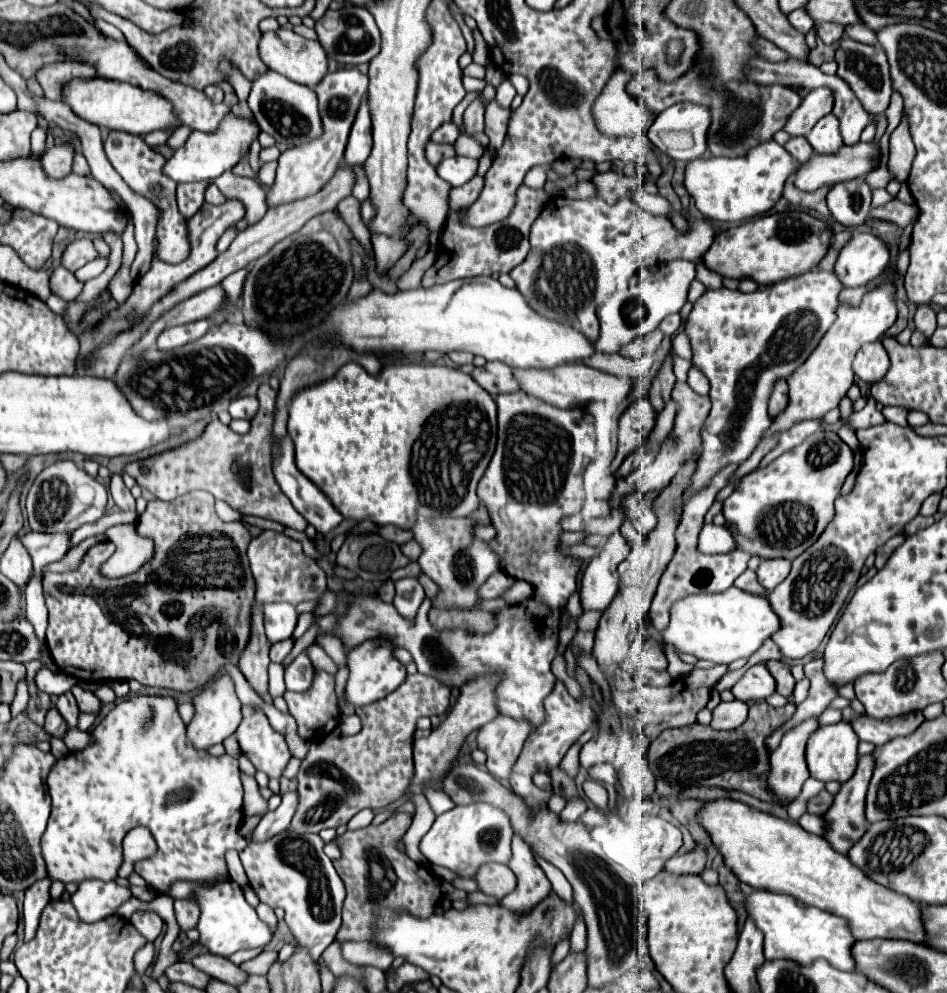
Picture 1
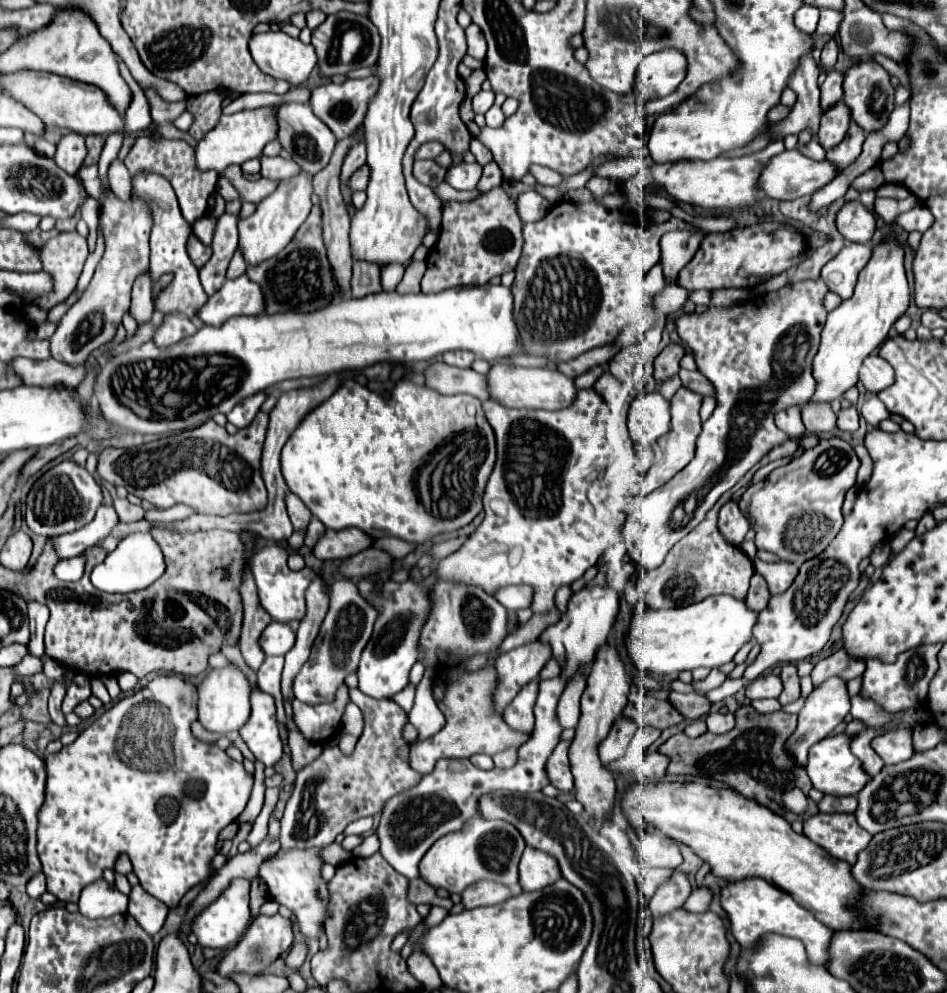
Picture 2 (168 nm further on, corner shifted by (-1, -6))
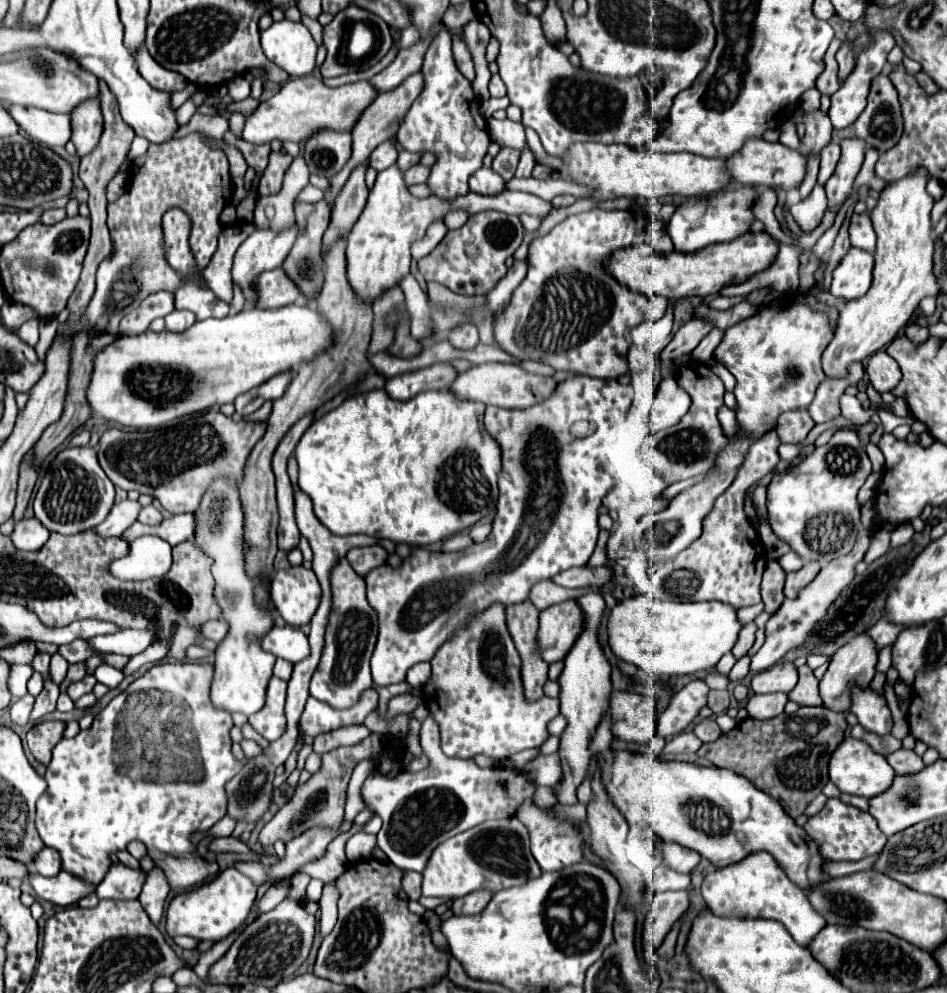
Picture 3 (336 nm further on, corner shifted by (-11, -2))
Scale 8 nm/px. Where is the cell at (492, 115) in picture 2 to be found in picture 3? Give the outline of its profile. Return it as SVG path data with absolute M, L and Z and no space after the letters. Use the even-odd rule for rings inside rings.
M490 118L488 128L490 128L490 134L492 134L492 138L498 146L502 146L502 148L510 146L510 148L516 148L516 150L524 150L526 136L524 136L524 126L522 124L516 124L508 118L506 120Z

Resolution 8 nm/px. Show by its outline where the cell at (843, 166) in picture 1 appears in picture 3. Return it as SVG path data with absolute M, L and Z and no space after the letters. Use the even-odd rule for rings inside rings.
M748 138L744 146L728 158L726 170L730 178L738 184L764 184L764 186L790 190L804 180L806 158L798 150L786 148L780 142L766 142L764 138Z

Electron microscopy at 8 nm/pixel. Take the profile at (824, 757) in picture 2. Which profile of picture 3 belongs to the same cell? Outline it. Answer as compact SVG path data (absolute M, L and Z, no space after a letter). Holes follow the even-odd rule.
M846 738L838 748L836 754L832 754L830 758L830 780L838 786L840 792L846 794L854 794L854 796L864 796L864 798L874 798L876 794L886 792L892 786L894 780L894 770L892 766L886 762L886 758L878 752L874 752L866 742L856 740L856 738Z

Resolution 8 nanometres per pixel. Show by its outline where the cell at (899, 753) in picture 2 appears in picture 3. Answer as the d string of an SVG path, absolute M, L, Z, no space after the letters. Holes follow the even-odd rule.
M896 750L894 754L886 756L888 764L894 768L894 772L898 776L904 776L904 774L918 774L922 768L924 768L924 762L922 758L914 752L914 750Z

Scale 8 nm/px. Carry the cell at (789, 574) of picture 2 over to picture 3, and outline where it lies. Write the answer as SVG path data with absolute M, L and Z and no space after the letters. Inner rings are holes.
M808 562L802 570L788 574L786 576L786 588L784 588L786 598L796 598L800 594L800 590L806 588L816 578L818 572L820 572L820 564L818 562Z

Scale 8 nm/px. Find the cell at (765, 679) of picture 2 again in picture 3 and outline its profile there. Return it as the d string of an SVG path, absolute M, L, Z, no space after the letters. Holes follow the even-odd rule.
M782 662L772 666L770 670L758 672L752 676L752 690L756 694L770 694L770 692L790 692L798 682L798 670L792 662Z

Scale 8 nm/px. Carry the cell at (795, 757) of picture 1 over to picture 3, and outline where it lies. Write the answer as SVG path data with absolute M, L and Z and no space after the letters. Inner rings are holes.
M860 632L842 648L838 648L830 660L830 666L824 678L820 680L820 696L824 700L824 706L836 712L848 712L852 684L868 686L876 674L876 662L878 662L878 648L876 648L876 642L872 642L872 638L868 636L868 632Z

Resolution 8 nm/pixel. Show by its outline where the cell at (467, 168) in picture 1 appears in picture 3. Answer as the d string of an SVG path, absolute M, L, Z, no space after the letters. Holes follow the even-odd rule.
M480 168L470 178L470 190L482 196L496 196L506 190L506 180L492 168Z

